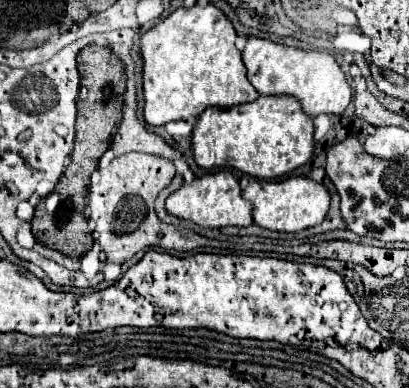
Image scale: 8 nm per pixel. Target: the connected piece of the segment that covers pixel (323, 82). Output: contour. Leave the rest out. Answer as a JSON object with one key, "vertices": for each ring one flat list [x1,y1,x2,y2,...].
{"vertices":[[250,36,246,42,246,48,242,52,248,78,252,86,262,96,272,94,290,94,302,102,302,108,314,118,322,112,326,114,342,114,346,106,350,104,352,90,346,82,346,76,342,68,338,66,336,58,328,52,320,50,298,50,288,48,278,42,270,42,264,38]]}

